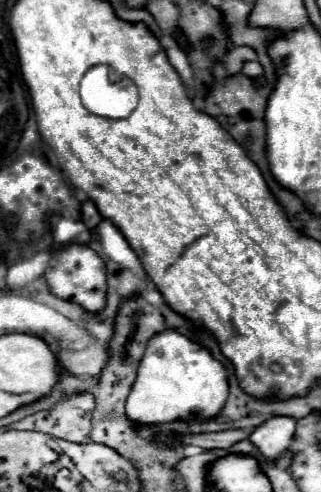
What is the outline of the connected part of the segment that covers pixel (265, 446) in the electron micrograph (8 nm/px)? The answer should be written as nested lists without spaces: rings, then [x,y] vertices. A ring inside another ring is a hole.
[[[274,417],[256,427],[250,435],[252,445],[268,463],[276,463],[294,443],[296,421],[290,417]]]

